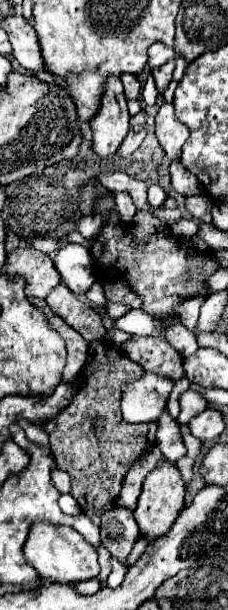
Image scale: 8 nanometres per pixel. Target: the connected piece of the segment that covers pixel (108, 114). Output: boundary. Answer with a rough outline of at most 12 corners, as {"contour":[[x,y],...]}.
{"contour":[[107,79],[99,115],[91,121],[93,149],[117,153],[129,131],[123,83]]}

